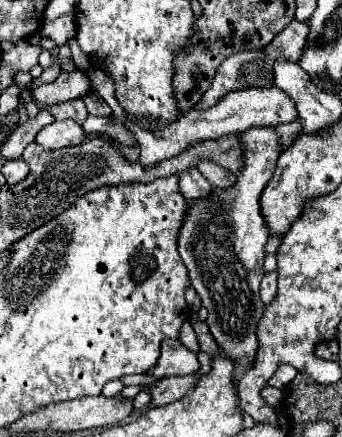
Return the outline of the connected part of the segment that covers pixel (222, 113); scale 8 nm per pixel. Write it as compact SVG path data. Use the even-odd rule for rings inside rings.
M93 63L90 65L90 73L93 91L96 91L108 103L115 119L117 118L119 122L136 135L136 139L140 143L140 163L146 169L154 167L162 159L170 159L170 157L182 153L188 145L194 145L198 141L218 139L218 137L230 135L230 133L242 133L248 127L260 127L260 125L276 127L280 123L290 123L290 121L296 119L296 107L292 107L292 99L288 99L288 95L284 95L284 91L280 91L274 85L270 89L260 87L260 89L248 89L248 91L232 91L224 99L220 99L214 107L210 107L206 111L190 109L188 113L184 113L170 127L166 127L162 131L156 131L156 133L150 133L150 131L144 131L142 127L126 118L124 110L115 97L113 81L103 71L96 69Z

